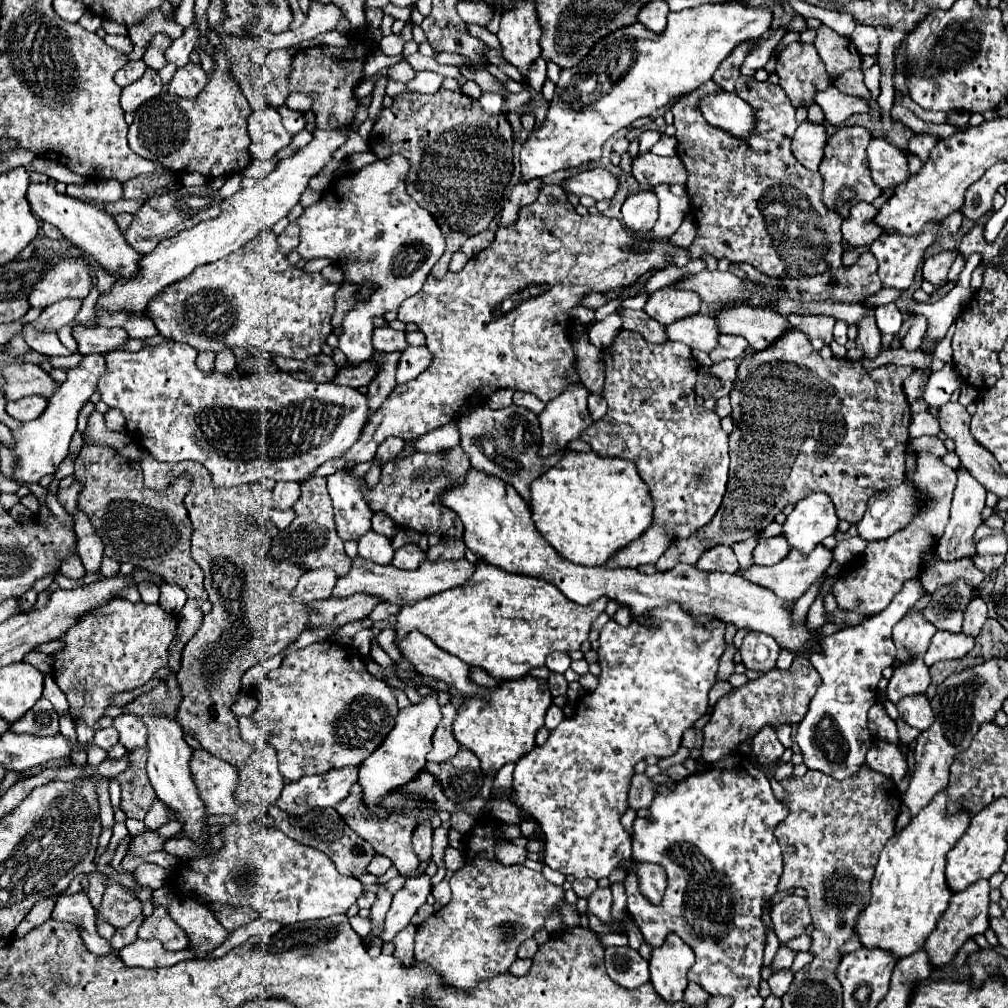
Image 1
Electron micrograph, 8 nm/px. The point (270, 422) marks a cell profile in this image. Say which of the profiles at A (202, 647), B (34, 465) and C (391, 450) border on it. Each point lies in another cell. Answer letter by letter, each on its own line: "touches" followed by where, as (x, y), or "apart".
A: touches (205, 468)
B: touches (103, 373)
C: apart

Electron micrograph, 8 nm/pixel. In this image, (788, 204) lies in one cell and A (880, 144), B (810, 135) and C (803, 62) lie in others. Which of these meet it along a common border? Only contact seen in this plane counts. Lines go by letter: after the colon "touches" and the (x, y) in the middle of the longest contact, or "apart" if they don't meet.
A: apart
B: touches (797, 158)
C: touches (787, 95)

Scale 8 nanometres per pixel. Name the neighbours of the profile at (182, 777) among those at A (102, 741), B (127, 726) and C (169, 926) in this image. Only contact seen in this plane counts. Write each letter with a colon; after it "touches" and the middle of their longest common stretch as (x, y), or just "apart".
A: apart
B: touches (145, 728)
C: apart

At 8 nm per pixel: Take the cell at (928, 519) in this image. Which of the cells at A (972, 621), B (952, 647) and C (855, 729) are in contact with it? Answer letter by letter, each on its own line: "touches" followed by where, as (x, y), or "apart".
A: apart
B: apart
C: touches (893, 595)

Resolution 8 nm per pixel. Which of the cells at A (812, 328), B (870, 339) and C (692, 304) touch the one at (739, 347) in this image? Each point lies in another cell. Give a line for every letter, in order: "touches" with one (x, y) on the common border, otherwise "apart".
A: apart
B: apart
C: apart

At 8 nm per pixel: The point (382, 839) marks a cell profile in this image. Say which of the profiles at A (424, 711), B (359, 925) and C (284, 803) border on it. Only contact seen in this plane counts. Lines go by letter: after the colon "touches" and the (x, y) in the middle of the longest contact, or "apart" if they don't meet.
A: touches (385, 797)
B: apart
C: touches (347, 795)

